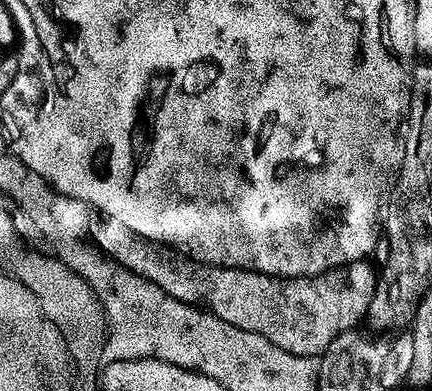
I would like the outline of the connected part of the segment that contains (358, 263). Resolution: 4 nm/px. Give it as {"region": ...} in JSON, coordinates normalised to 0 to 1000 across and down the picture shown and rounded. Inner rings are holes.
{"region":[[[250,558],[227,565],[227,573],[222,565],[211,583],[215,621],[241,637],[264,665],[273,665],[287,685],[322,701],[322,711],[340,711],[340,721],[359,721],[368,742],[396,752],[396,762],[414,762],[414,772],[433,772],[442,783],[498,803],[498,813],[516,813],[516,824],[535,824],[535,834],[553,844],[572,844],[581,854],[618,864],[618,875],[646,885],[646,895],[664,895],[664,905],[741,913],[752,887],[775,864],[785,864],[785,854],[819,847],[829,836],[824,829],[833,818],[838,826],[854,806],[859,762],[873,729],[875,688],[852,662],[824,665],[727,706],[620,706],[560,685],[465,675],[398,634],[394,624],[370,624],[294,588],[285,568]]]}

